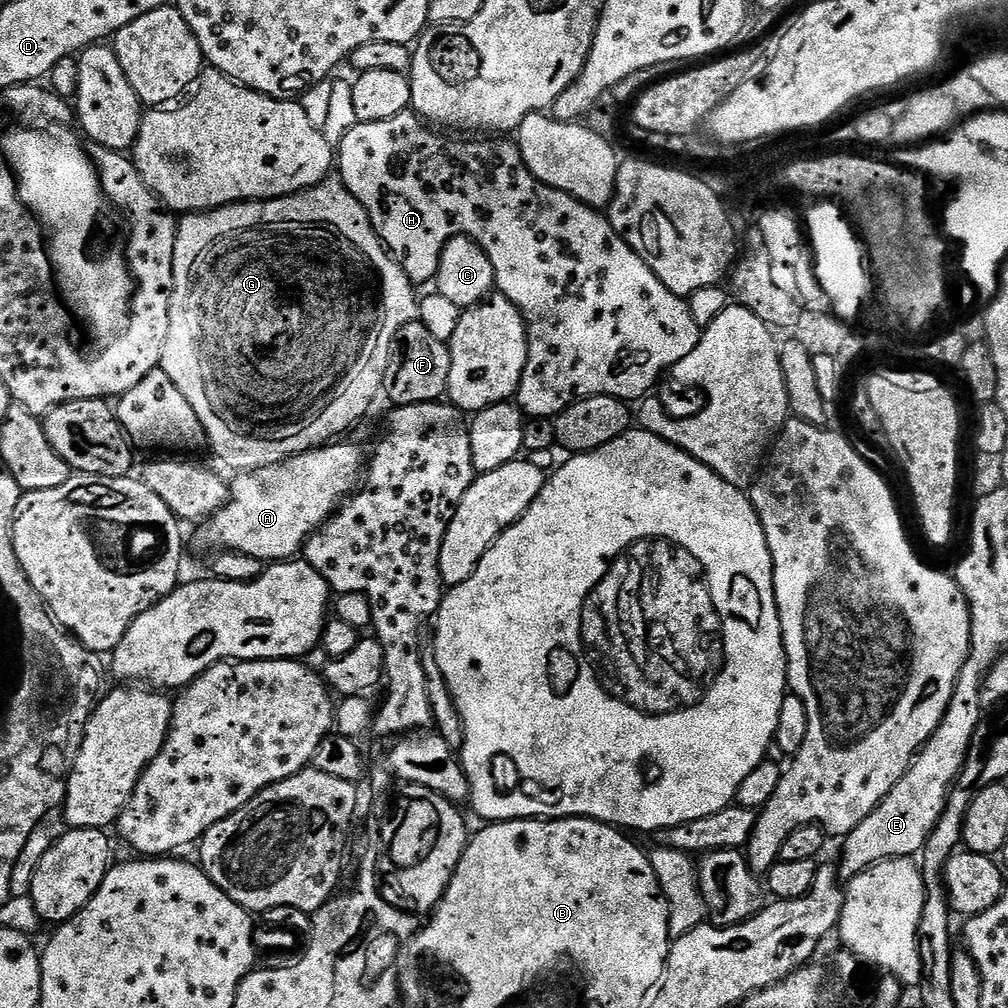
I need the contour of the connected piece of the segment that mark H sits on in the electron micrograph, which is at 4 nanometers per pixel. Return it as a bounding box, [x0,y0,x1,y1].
[338,110,702,418]

